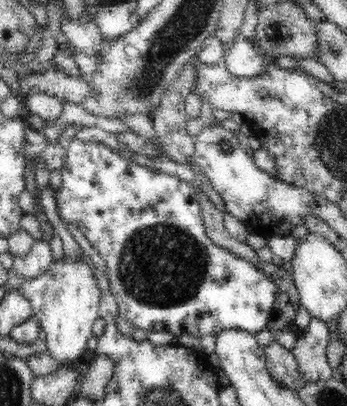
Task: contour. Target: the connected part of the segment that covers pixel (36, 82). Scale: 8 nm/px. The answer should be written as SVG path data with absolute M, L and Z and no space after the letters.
M51 67L43 73L35 73L19 79L20 92L26 97L30 92L45 92L64 102L81 103L91 93L88 80L66 75L59 68Z

